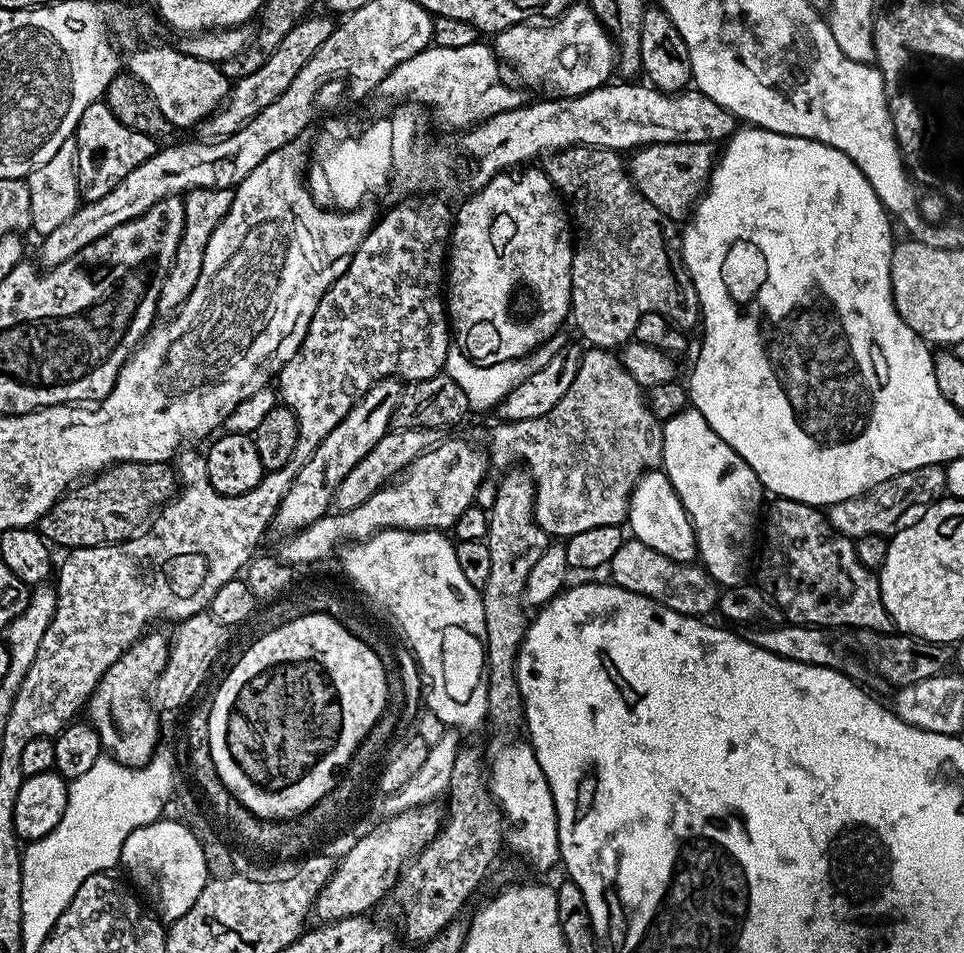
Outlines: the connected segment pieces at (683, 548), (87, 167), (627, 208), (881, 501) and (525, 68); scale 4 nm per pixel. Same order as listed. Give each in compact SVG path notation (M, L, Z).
M662 470L646 472L636 481L628 503L626 528L638 542L650 546L650 550L658 550L658 554L666 554L666 558L674 562L690 564L697 559L698 530L682 506L670 478Z
M107 102L86 106L86 114L82 114L78 122L74 139L76 141L76 191L79 199L84 202L106 198L106 194L110 194L110 190L114 190L114 186L118 186L118 182L122 182L122 178L130 174L130 170L142 166L142 162L146 162L158 150L157 141L150 139L146 134L138 134L138 130L130 130L130 126L118 122L118 118L114 118Z
M561 148L559 152L553 152L543 161L542 170L550 178L550 182L556 187L557 193L563 194L565 197L573 196L576 201L570 204L570 216L574 221L575 231L578 233L578 239L574 244L572 253L572 306L570 309L571 323L576 323L576 328L589 341L591 347L603 348L605 350L616 350L627 344L636 335L636 327L638 326L638 318L642 318L642 314L647 312L657 312L662 314L666 319L671 320L682 329L691 330L692 327L701 323L700 319L700 303L698 302L698 294L692 285L690 274L684 269L684 262L679 255L674 254L668 249L668 240L675 241L678 236L671 223L666 222L664 215L654 206L650 206L650 202L646 202L646 198L642 198L642 194L636 191L636 185L632 183L632 178L628 174L628 169L622 163L621 157L617 153L612 152L609 148Z
M941 465L918 466L918 470L906 470L854 498L846 498L837 504L827 505L826 519L831 528L841 532L843 536L855 538L866 534L878 534L891 538L896 535L898 525L905 519L903 516L907 512L915 513L917 510L927 508L929 504L941 499L945 492L946 476Z
M574 2L551 22L525 22L495 33L494 51L505 65L517 68L528 84L549 84L561 97L581 96L613 79L618 64L604 25L587 3Z

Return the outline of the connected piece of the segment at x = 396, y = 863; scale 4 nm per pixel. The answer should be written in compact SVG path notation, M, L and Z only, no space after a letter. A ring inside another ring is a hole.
M435 803L424 804L420 808L411 808L399 812L397 816L388 816L381 828L368 832L335 865L331 878L324 889L317 894L314 916L320 922L341 920L347 916L361 916L367 913L395 885L406 865L438 833L442 823L442 812Z

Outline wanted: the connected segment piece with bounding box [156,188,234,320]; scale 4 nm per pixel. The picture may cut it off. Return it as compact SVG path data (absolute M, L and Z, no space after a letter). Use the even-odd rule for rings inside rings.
M193 188L183 197L184 202L184 228L182 238L175 251L174 262L170 274L162 284L162 291L156 303L157 317L169 320L179 311L191 290L197 285L202 270L202 261L205 257L206 244L210 236L229 212L230 203L233 202L234 190L229 188Z

